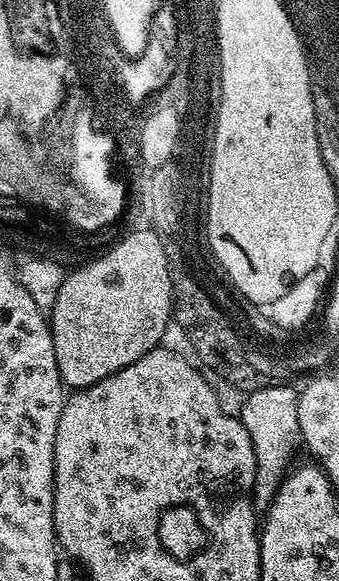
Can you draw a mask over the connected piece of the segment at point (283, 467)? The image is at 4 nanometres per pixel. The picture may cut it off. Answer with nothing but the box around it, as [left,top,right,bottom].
[237,383,299,503]

